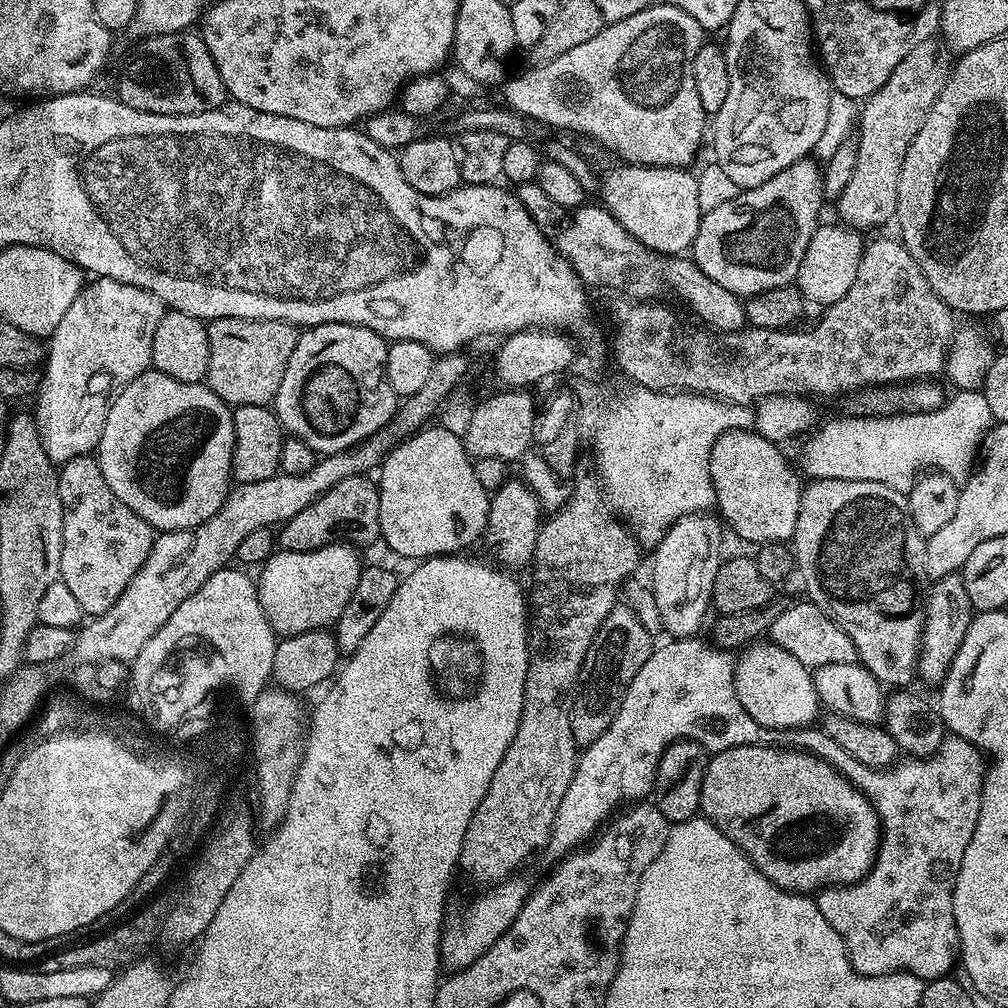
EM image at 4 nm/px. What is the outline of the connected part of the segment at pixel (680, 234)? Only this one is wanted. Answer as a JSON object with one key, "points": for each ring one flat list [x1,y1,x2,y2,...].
{"points":[[653,164,620,167,624,168,612,168,599,177,598,196,603,207,649,252,658,252,661,256,687,253,698,234,702,215,697,177,688,168,663,168]]}

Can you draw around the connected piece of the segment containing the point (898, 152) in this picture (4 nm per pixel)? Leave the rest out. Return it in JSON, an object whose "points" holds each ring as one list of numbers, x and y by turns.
{"points":[[939,39,923,40,894,66,886,83,863,101,858,115,858,162,850,182,838,198,839,219,849,228,865,230,891,221,898,206,898,178,902,174,902,162,914,134,922,130,926,114,934,106,938,94,948,81,950,60,944,57,946,48]]}

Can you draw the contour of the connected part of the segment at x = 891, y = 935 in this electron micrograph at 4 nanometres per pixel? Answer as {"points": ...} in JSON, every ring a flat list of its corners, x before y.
{"points":[[809,726,799,730,792,730,787,733,787,736,787,745,795,748,797,752,808,752,811,756,817,756,826,761,827,764,834,765,872,803,880,819,880,849,876,855,876,861,872,863,872,868,869,872,861,880,853,884,821,888,814,896,818,910,822,910,822,918,826,918,826,922,830,922,830,926,834,926,834,930,838,930,838,934,846,946,848,957,854,966,854,970,858,970,867,976,881,976,887,972,901,971,908,973,909,977,915,979,917,976,920,982,939,980,940,977,949,975,958,964,958,957,960,955,958,926,954,922,954,886,958,878,958,870,962,866,962,854,974,834,974,826,978,826,980,795,982,794,984,774,986,771,986,760,980,749,975,748,970,742,966,742,966,738,948,734,945,735,943,742,938,745,931,756,925,756,923,758,900,758,890,768,871,768,863,762,858,762,858,758,850,755,842,746,834,742,833,738,830,738,830,734,821,730,819,727]]}

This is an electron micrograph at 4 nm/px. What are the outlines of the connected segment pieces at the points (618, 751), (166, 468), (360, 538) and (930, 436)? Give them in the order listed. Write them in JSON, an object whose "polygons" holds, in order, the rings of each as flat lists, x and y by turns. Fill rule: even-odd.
{"polygons":[[[699,635,681,636,665,639,665,644,657,643,650,658,642,662,642,670,634,674,634,682,630,682,622,698,622,706,618,706,618,714,614,714,614,722,610,722,608,729,577,755,574,778,570,778,562,806,558,806,558,814,552,823,552,839,547,846,547,851,553,852,556,858,567,856,593,839,621,807,620,800,643,801,651,793,662,754,675,740,697,740,710,754,730,750,734,746,777,743,777,733,754,722,754,718,742,710,742,702,738,702,738,694,734,690,736,666,733,653,716,647,707,639,700,639]],[[155,370,143,372,138,378,134,378,128,384,123,385,111,397,108,405,106,426,102,426,102,438,94,453,96,459,100,461,102,478,106,478,106,486,110,486,110,490,114,490,114,494,118,494,118,498,122,502,126,502,126,506,130,506,130,510,134,510,134,514,138,514,138,518,142,518,142,522,149,524,157,533,186,530,206,522,206,518,218,514,218,510,226,502,228,493,234,484,232,479,232,451,234,450,232,414,233,409,225,404,222,398,218,398,218,394,214,394,207,383,178,382,174,378]],[[367,475,354,478,342,478,326,494,322,494,306,510,294,514,279,529,278,544,285,552,309,552,327,544,338,544,344,541,353,545,377,543,380,540,380,519,378,502,380,490,375,479]],[[980,390,956,392,953,396,951,393,944,405,933,412,860,415,828,420,807,437,804,464,809,477,882,482,905,494,916,485,916,477,929,470,945,472,960,482,973,471,984,436,994,423,990,406,986,406,986,398]]]}

